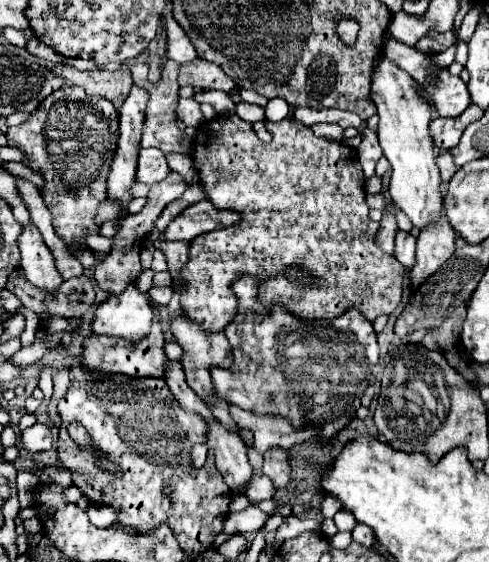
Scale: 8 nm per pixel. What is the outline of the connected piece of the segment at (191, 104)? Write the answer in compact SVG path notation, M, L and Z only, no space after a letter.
M179 99L179 101L177 101L175 115L177 115L181 121L185 121L187 127L197 127L197 125L203 121L199 103L197 103L195 99Z

